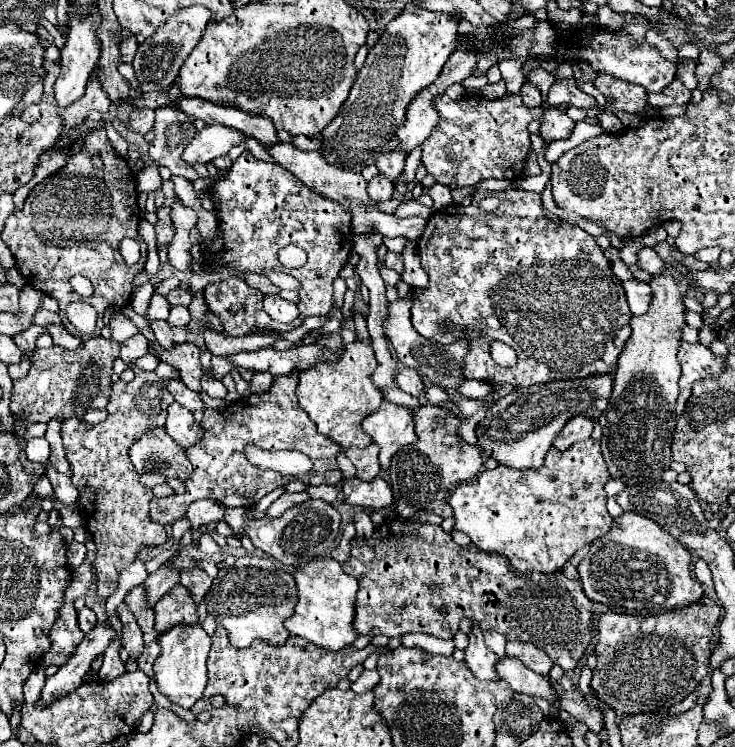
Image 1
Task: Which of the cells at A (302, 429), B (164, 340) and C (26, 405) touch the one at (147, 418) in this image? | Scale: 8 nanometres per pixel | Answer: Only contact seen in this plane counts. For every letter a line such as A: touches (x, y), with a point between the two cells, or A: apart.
A: touches (151, 516)
B: apart
C: touches (72, 416)

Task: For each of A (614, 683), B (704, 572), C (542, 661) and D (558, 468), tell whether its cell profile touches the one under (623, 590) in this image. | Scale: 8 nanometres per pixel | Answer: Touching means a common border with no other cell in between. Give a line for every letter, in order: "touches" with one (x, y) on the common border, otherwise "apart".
A: touches (677, 608)
B: touches (697, 578)
C: apart
D: touches (605, 534)

